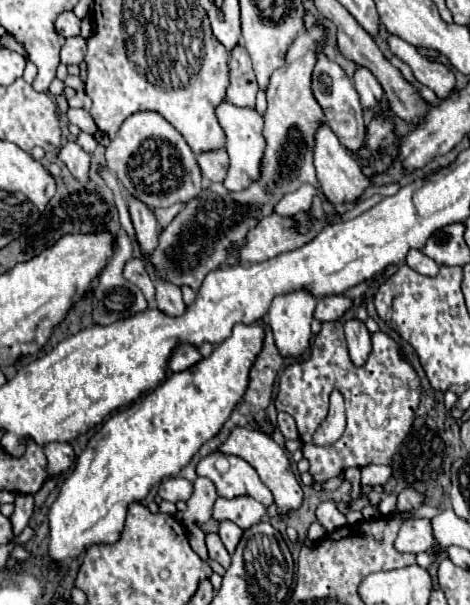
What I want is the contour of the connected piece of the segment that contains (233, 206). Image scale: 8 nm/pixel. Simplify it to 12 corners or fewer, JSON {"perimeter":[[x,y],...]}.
{"perimeter":[[303,30],[267,88],[261,178],[203,190],[151,262],[199,290],[223,246],[301,184],[317,188],[311,74],[329,30]]}

